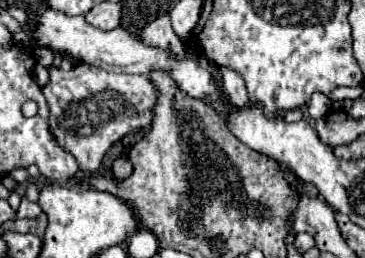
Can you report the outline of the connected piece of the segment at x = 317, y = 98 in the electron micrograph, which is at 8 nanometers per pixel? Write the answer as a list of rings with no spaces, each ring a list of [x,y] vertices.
[[[316,91],[316,93],[312,93],[310,103],[308,103],[308,115],[310,115],[312,119],[324,117],[324,115],[332,109],[332,105],[334,105],[334,99],[330,99],[330,95]]]

